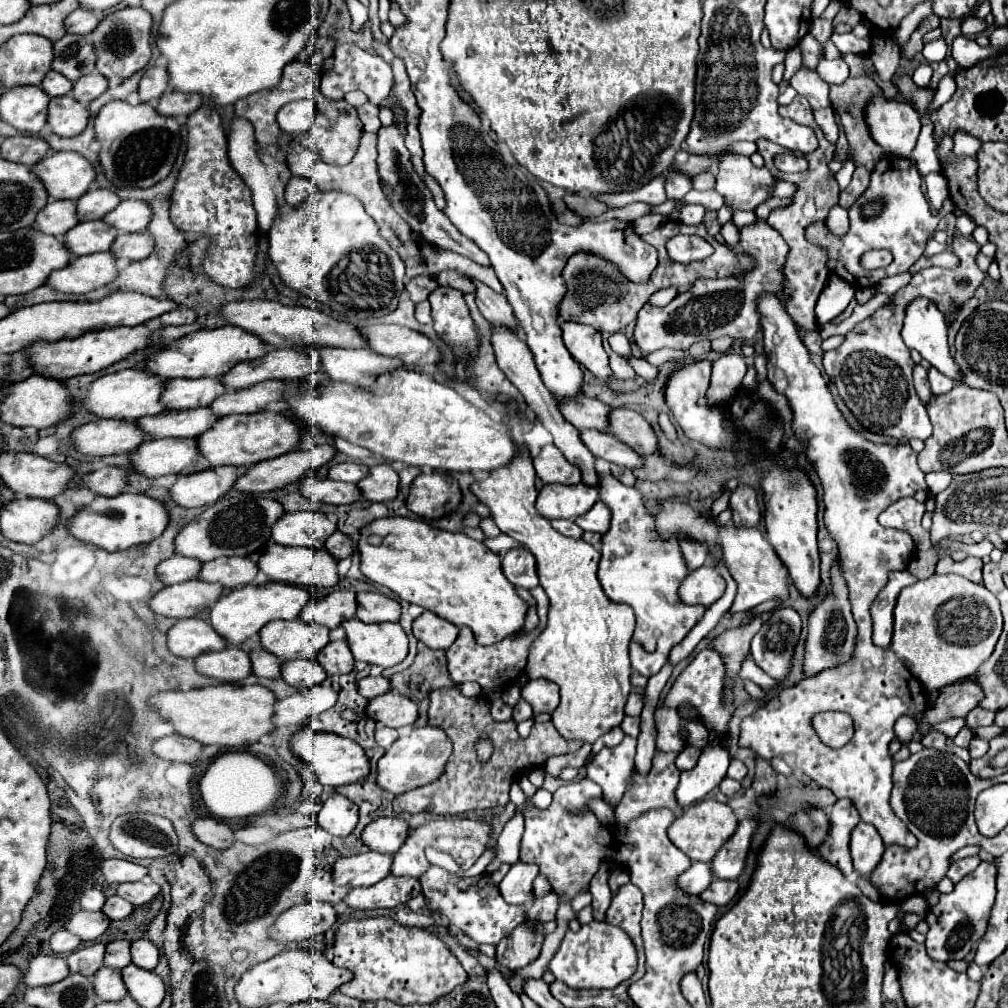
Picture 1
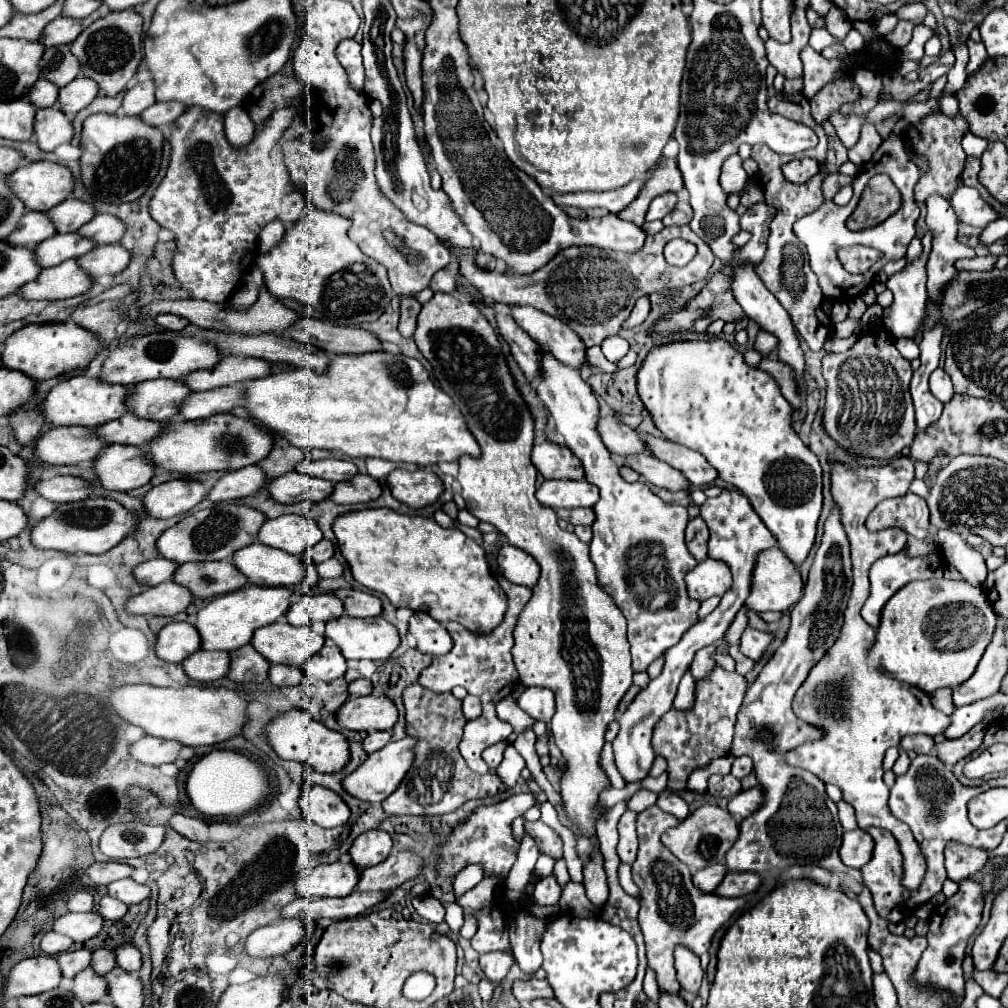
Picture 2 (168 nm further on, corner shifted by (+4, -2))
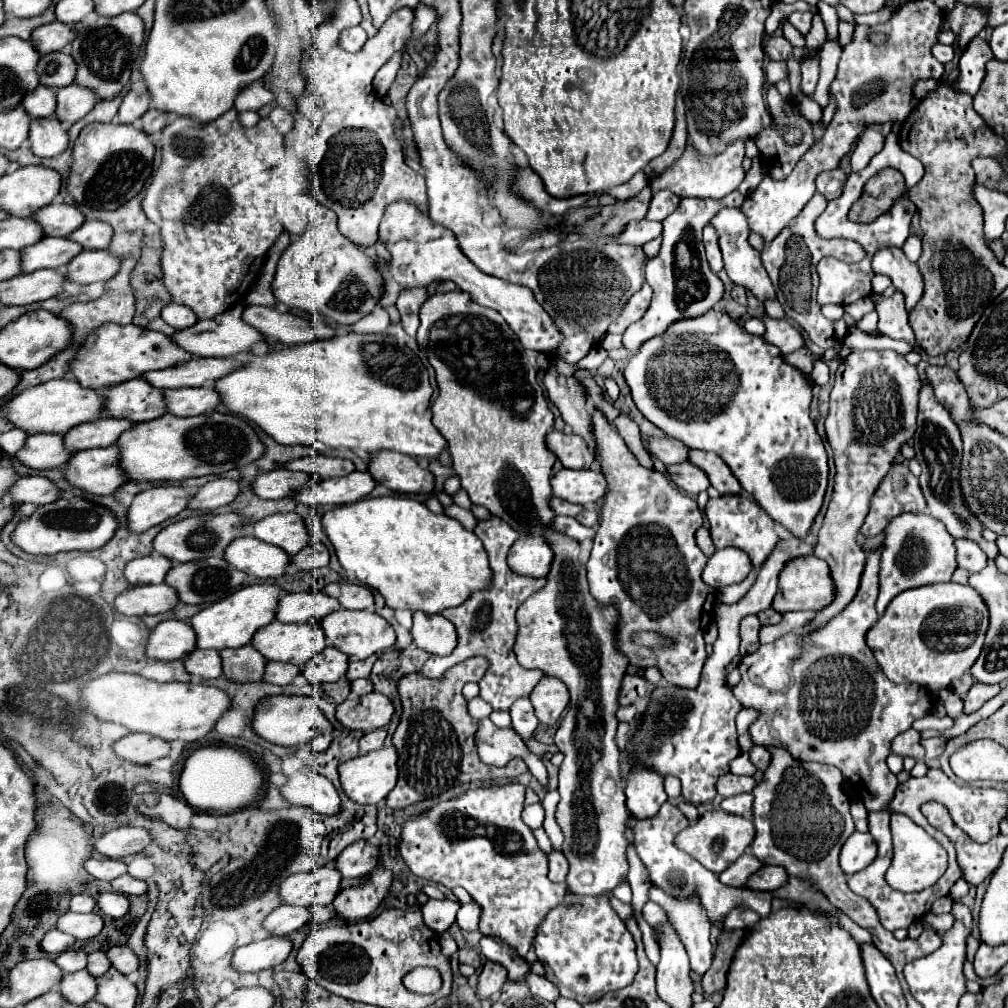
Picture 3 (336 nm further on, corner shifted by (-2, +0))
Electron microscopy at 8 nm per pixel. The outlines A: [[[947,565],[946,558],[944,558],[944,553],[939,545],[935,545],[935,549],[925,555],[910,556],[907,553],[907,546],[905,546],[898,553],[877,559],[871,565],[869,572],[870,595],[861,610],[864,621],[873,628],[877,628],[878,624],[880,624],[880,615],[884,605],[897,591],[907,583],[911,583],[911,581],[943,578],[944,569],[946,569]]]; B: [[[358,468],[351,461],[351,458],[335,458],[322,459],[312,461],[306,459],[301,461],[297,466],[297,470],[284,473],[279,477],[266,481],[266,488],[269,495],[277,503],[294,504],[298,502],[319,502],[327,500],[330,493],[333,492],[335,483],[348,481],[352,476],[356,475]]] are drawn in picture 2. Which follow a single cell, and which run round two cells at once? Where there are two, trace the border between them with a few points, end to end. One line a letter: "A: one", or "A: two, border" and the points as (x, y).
A: one
B: two, border (296, 470), (315, 476), (334, 483)

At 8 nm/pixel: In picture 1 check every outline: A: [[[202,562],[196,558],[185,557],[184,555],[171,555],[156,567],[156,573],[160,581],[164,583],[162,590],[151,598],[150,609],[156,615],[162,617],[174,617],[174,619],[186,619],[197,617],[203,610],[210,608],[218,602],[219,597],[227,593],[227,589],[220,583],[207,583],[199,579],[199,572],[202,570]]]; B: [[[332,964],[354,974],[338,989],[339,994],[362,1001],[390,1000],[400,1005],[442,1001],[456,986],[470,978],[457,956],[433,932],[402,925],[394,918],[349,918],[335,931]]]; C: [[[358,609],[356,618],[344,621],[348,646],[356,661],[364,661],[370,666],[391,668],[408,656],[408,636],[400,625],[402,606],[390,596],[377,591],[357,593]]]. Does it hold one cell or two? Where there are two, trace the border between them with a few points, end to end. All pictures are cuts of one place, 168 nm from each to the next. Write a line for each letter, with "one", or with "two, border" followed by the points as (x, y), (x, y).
A: two, border (198, 578), (181, 582), (164, 585)
B: one
C: two, border (356, 618), (369, 623), (398, 622)

